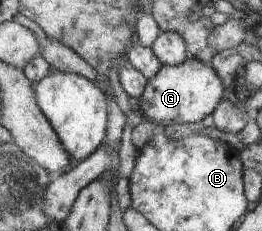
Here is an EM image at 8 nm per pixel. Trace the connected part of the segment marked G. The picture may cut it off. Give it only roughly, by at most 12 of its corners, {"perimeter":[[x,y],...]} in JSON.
{"perimeter":[[210,64],[162,65],[139,106],[161,127],[200,122],[226,98]]}

